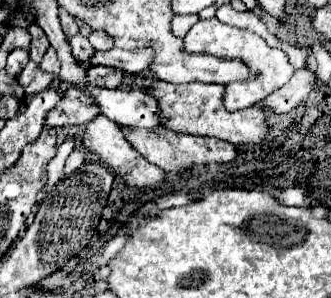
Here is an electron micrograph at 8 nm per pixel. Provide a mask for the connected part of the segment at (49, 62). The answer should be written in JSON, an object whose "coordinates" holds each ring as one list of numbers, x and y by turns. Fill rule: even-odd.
{"coordinates":[[49,47,47,51,45,51,45,55,43,55,43,59,41,59,41,63,39,63,39,67,43,69,43,71,51,71,51,73,59,73,59,69,61,69,61,63,59,63,59,59,57,59,57,53,53,51,53,47]]}

